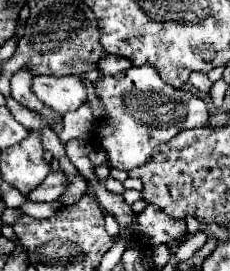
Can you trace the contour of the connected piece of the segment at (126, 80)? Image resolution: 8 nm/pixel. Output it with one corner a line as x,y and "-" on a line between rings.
133,66
115,76
103,76
95,84
95,94
99,96
101,106
103,106
103,118
99,120
99,124
95,128
95,138
97,138
97,144
107,152
109,164
117,170
129,172
131,168
141,166
145,162
145,158
151,158
151,152
157,150
159,144
169,142
181,130
199,128
209,122
209,112
207,112
205,100
197,98
189,90
177,90
177,88
165,84
159,78
157,70
153,70
153,66

